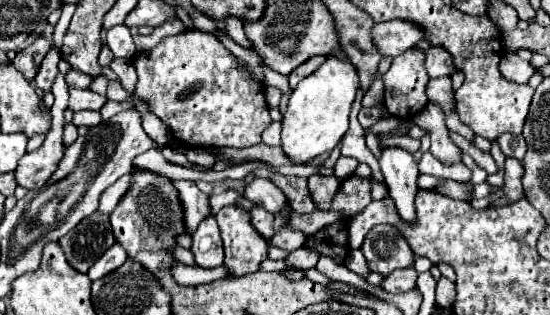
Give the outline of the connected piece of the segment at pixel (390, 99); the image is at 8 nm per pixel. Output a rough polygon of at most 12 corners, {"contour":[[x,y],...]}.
{"contour":[[425,54],[393,58],[385,108],[413,118],[425,104]]}

